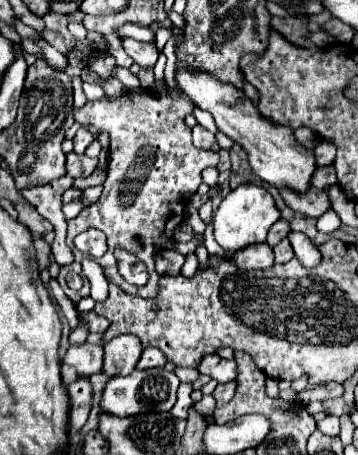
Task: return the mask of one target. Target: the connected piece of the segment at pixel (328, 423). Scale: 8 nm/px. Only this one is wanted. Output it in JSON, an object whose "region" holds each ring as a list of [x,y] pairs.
{"region":[[[327,415],[325,419],[317,421],[317,429],[325,435],[331,435],[331,437],[337,437],[340,432],[340,419],[335,415]]]}

